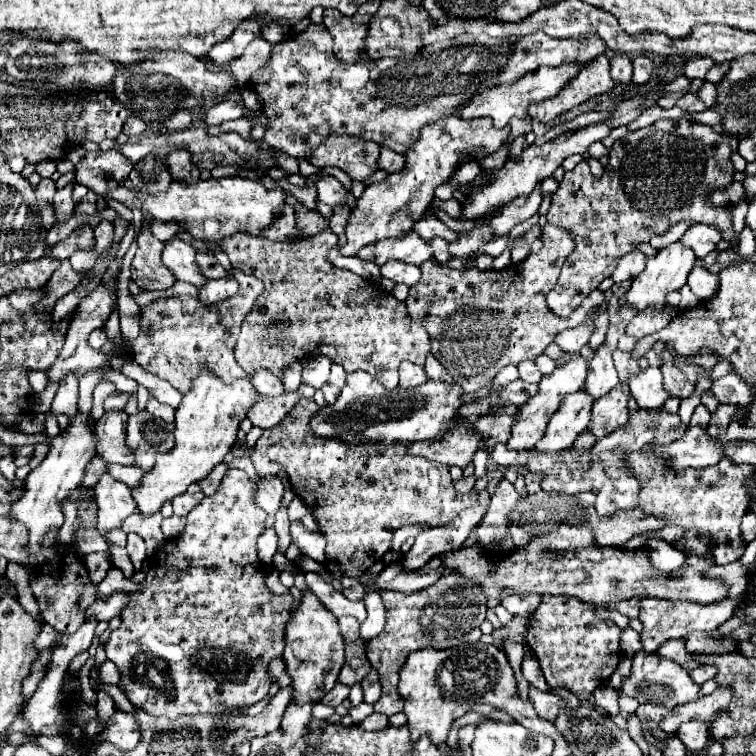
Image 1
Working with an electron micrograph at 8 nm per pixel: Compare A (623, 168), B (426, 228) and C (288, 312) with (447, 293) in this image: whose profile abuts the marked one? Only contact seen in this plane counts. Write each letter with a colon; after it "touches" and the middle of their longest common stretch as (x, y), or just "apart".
A: touches (560, 271)
B: apart
C: touches (419, 324)

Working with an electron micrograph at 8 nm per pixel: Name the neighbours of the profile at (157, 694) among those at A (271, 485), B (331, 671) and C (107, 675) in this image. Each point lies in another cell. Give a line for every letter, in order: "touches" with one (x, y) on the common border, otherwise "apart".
A: touches (257, 501)
B: touches (284, 633)
C: touches (118, 669)

